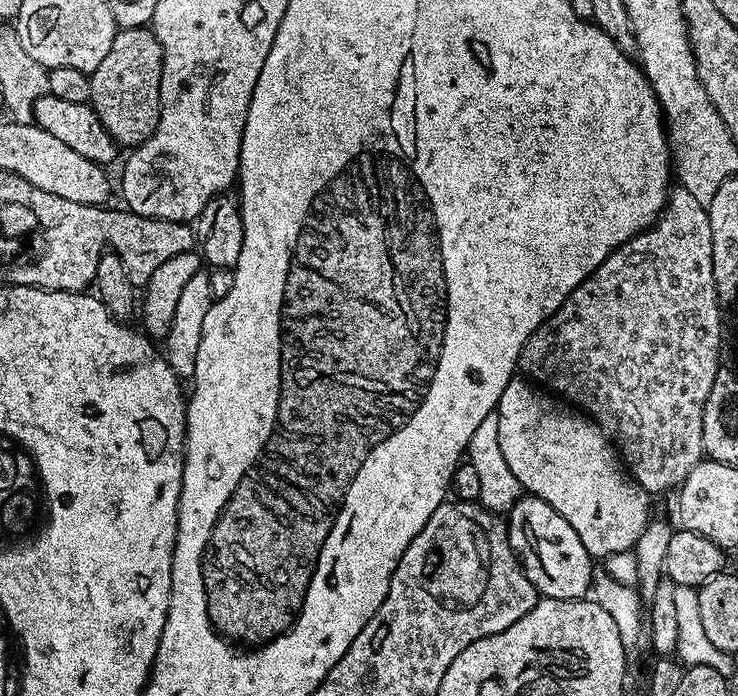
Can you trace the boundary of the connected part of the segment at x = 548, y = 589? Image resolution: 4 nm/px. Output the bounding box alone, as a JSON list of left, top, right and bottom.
[506,494,593,600]

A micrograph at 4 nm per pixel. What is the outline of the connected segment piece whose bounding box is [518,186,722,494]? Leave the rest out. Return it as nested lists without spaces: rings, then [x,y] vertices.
[[[679,186],[673,187],[668,194],[668,202],[664,205],[655,224],[644,232],[630,238],[622,246],[618,246],[608,255],[606,262],[598,266],[583,282],[530,334],[530,338],[522,346],[518,361],[518,372],[521,377],[543,386],[549,393],[563,398],[569,405],[575,406],[581,413],[595,420],[604,435],[612,441],[627,473],[645,488],[649,494],[679,489],[686,474],[694,470],[694,466],[705,455],[702,442],[702,418],[706,398],[710,398],[710,386],[714,386],[714,378],[722,367],[720,360],[720,307],[722,301],[714,286],[714,254],[712,253],[712,235],[710,234],[710,218],[705,204],[695,200],[690,190]]]

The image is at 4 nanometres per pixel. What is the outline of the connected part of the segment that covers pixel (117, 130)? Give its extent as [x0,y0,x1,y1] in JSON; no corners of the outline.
[90,27,164,150]

